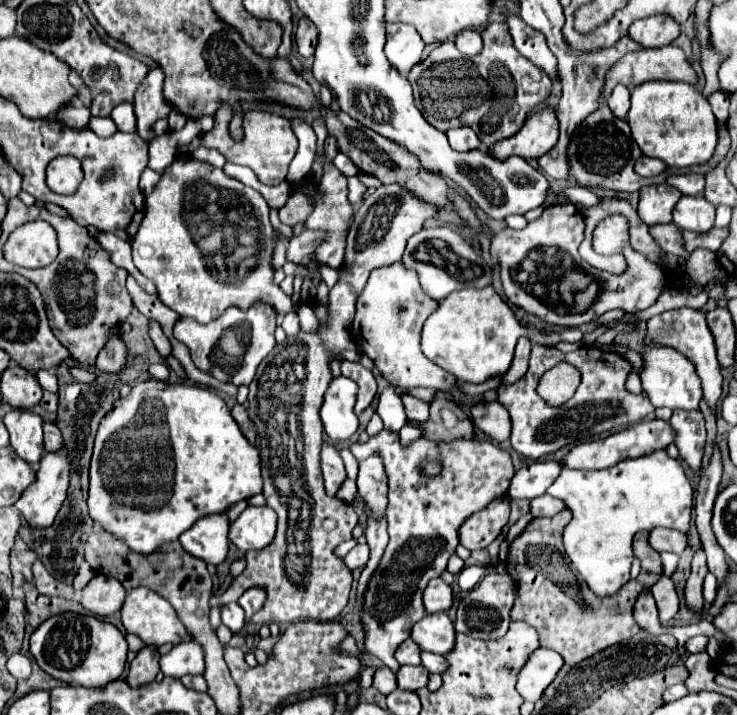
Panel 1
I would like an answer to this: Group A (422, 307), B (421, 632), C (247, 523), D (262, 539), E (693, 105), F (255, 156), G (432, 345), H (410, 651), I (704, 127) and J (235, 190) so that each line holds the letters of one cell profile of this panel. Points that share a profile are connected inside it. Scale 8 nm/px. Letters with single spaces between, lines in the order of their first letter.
A
B
C D
E I
F
G
H
J

